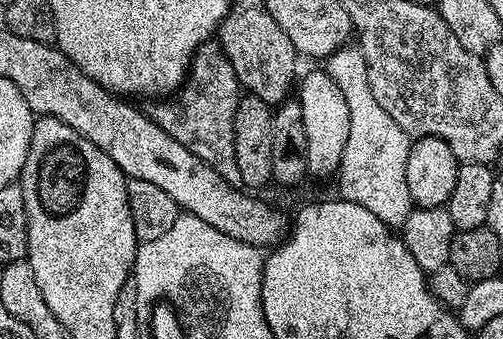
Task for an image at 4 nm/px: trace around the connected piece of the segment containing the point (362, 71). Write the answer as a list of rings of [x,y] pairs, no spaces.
[[[346,47],[335,50],[324,62],[323,68],[331,75],[331,79],[335,79],[339,91],[343,91],[347,99],[347,111],[351,115],[351,132],[347,134],[347,147],[343,151],[339,170],[340,196],[351,203],[359,203],[359,207],[367,207],[367,211],[383,219],[385,225],[400,227],[404,225],[410,211],[415,208],[411,191],[407,191],[407,155],[411,138],[403,131],[403,127],[399,127],[399,123],[395,123],[395,119],[391,119],[391,115],[387,115],[387,111],[383,111],[383,107],[379,107],[379,102],[371,91],[371,83],[367,83],[367,63],[363,59],[360,48]]]

